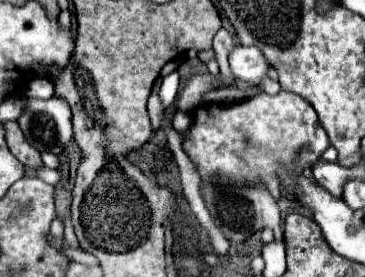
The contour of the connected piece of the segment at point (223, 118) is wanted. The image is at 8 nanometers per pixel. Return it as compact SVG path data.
M282 90L276 96L258 94L246 102L226 106L198 106L182 146L202 176L222 180L222 184L252 184L260 182L264 172L278 176L278 162L284 162L294 172L310 168L320 160L330 140L312 104Z

